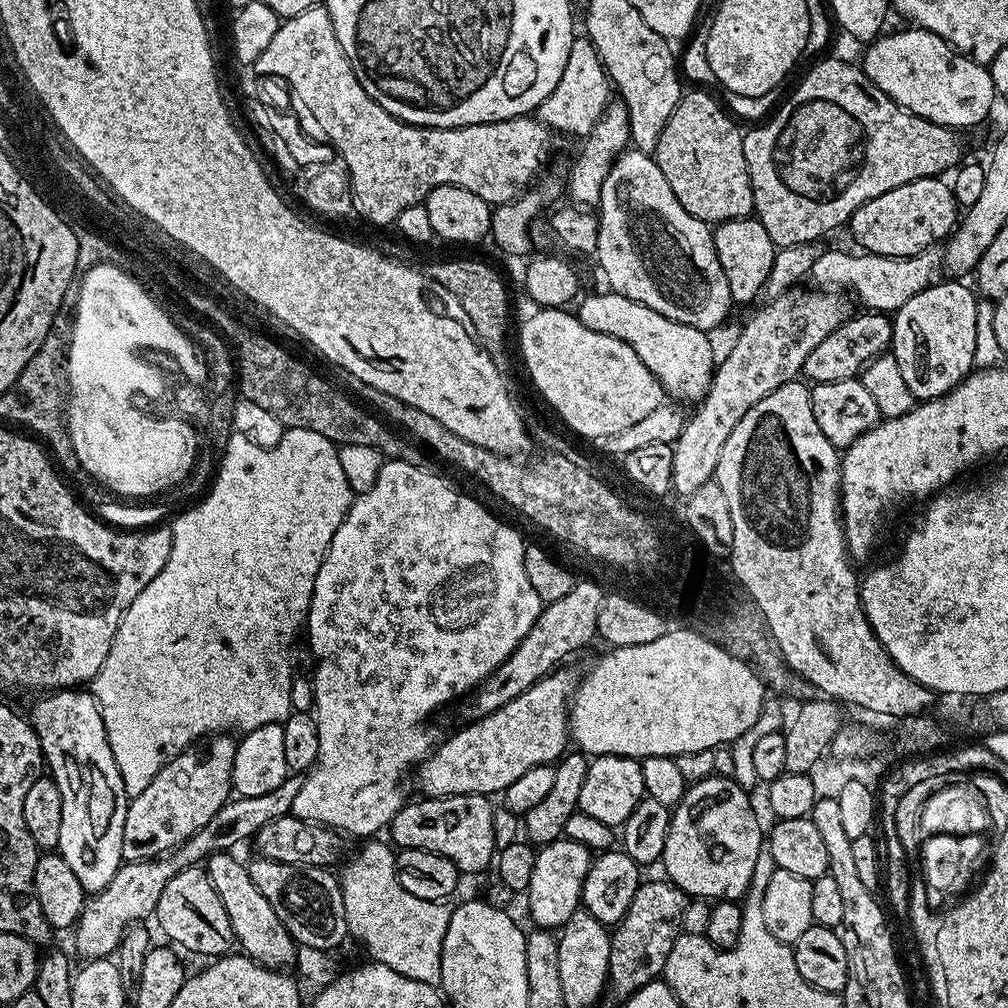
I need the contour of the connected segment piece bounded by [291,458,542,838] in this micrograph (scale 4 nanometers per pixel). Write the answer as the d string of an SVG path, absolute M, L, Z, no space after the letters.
M391 458L385 459L382 470L378 474L378 478L374 482L374 486L370 486L370 490L359 493L353 499L352 505L348 507L348 512L344 516L344 521L338 526L338 530L334 534L334 538L328 547L328 553L324 555L322 566L318 570L318 574L314 578L314 590L312 591L312 601L308 607L308 615L306 617L306 636L308 632L308 644L312 647L312 652L316 655L316 676L312 680L312 691L314 693L314 715L316 717L316 725L318 726L318 754L319 760L316 761L314 767L304 776L304 785L302 790L298 790L298 794L294 798L294 806L291 810L291 815L296 816L300 820L310 820L313 824L325 824L327 828L335 828L337 832L343 832L349 837L352 836L368 836L364 838L372 838L379 828L387 829L392 823L394 814L398 814L398 810L403 808L406 803L404 797L404 775L408 771L410 773L417 767L420 761L428 757L428 753L432 751L434 745L437 743L438 736L432 733L432 728L427 724L427 720L431 718L432 712L439 710L443 704L448 704L451 700L456 700L459 696L464 696L477 689L485 679L500 664L506 662L510 658L513 650L526 638L530 633L531 627L534 626L535 620L538 618L542 609L542 601L538 590L534 590L534 586L530 584L530 578L524 569L524 549L526 547L526 540L520 537L520 532L516 528L511 528L504 520L499 520L492 512L487 512L478 501L472 496L467 496L464 492L459 492L456 488L451 488L446 481L440 476L435 476L434 473L428 472L427 467L419 468L413 464L407 464L401 460L394 460Z

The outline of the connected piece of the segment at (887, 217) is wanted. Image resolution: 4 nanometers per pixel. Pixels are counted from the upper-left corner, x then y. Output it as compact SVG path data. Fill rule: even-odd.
M927 176L906 182L894 190L886 190L886 194L878 194L878 198L870 198L854 210L846 228L852 231L852 240L860 247L857 249L865 253L873 256L916 256L939 245L957 223L958 205L951 187L943 179Z

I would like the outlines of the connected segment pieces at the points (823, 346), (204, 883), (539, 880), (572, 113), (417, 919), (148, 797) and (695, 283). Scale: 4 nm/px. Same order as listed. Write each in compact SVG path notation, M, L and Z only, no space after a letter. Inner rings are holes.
M871 310L863 313L865 316L853 315L844 321L842 326L838 326L814 350L810 350L810 355L806 357L804 363L803 375L807 377L812 384L825 384L826 382L838 382L839 380L850 380L859 377L864 369L876 359L877 356L887 353L892 343L892 322L887 315Z
M193 866L182 870L170 878L170 882L166 882L166 890L162 890L162 898L158 898L154 920L160 923L161 930L173 940L169 940L173 945L181 949L184 947L188 952L219 958L233 951L232 920L203 867Z
M561 838L552 840L537 851L534 870L530 874L530 886L526 893L528 912L537 929L559 930L581 907L584 879L590 870L594 856L588 845Z
M580 34L573 39L570 46L570 54L566 58L566 70L562 70L558 86L554 86L551 94L536 107L534 116L553 133L569 132L572 136L583 138L590 134L590 130L594 130L598 118L602 118L613 96L614 89L604 63L598 58L598 50L587 35Z
M376 842L365 843L368 845L352 861L347 861L348 869L345 870L344 876L342 875L346 922L351 939L361 940L375 963L390 966L390 970L398 970L398 974L414 978L423 984L439 985L442 974L443 938L446 936L453 909L447 903L438 900L414 898L414 894L403 888L396 877L396 852L387 843L372 843Z
M216 734L207 741L209 744L205 748L196 746L191 750L179 752L162 766L162 770L158 770L158 774L154 774L150 786L146 786L142 794L129 799L126 826L122 826L122 857L125 861L154 860L158 856L171 852L173 848L190 839L198 830L202 830L202 826L206 826L206 822L210 822L210 818L214 818L214 814L222 810L222 806L234 792L232 767L237 741L231 740L228 736L231 735Z
M635 150L621 152L619 158L614 162L610 174L606 174L606 182L602 182L598 219L600 229L598 230L598 246L594 256L595 259L600 259L600 268L604 271L605 278L608 279L607 287L611 291L622 294L642 306L650 306L650 310L658 310L658 314L662 314L666 318L677 320L686 326L694 326L701 330L713 330L712 328L718 327L727 318L728 308L733 307L732 295L730 294L730 286L726 286L726 274L722 274L722 262L718 262L713 229L705 224L703 220L694 218L694 214L687 212L682 206L682 202L678 202L678 198L674 198L674 190L670 190L670 182L666 182L662 170L656 165L655 159L649 153Z

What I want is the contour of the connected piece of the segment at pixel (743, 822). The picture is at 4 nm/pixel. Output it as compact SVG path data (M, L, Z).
M713 774L689 783L684 796L671 809L663 875L689 897L739 901L747 892L762 847L760 820L748 796L731 775Z

